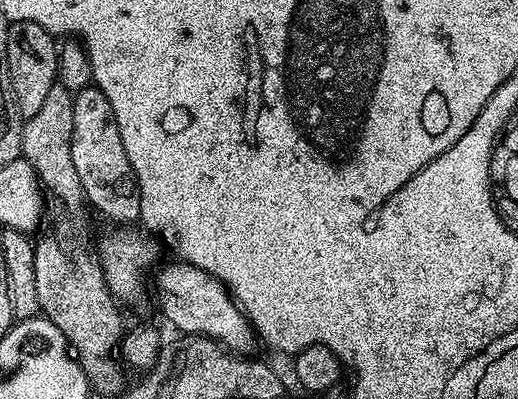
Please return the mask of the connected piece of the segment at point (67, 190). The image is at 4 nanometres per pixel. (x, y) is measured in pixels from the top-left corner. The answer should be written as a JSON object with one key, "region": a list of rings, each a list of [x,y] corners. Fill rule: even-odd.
{"region":[[[55,84],[50,86],[50,90],[44,99],[42,110],[38,114],[27,117],[23,121],[22,131],[20,134],[20,151],[22,158],[30,162],[30,166],[36,171],[36,176],[40,180],[40,187],[49,197],[57,196],[64,204],[72,204],[80,197],[83,197],[84,191],[78,182],[78,170],[74,170],[74,154],[70,154],[72,145],[72,135],[74,134],[74,102],[72,101],[73,93],[66,90],[66,86]]]}

